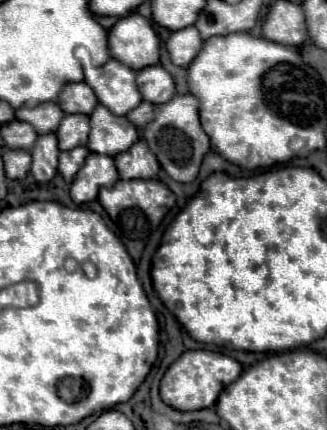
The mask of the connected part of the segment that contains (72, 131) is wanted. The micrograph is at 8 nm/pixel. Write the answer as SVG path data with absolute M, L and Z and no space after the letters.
M66 115L56 131L58 147L70 151L78 145L86 145L90 133L90 119L86 115Z

